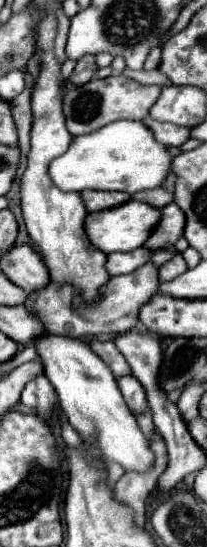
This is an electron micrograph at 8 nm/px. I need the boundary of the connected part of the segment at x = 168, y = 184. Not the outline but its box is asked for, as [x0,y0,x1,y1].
[133,173,177,209]

